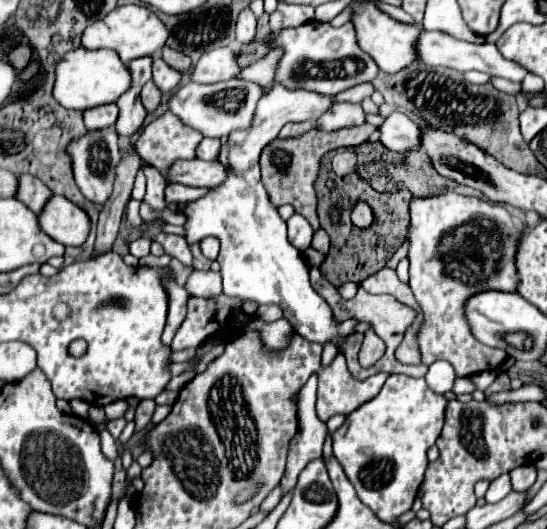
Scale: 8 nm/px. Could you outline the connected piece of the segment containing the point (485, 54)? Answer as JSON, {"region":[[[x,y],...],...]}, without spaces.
{"region":[[[421,29],[419,37],[417,37],[417,43],[415,43],[415,53],[419,55],[419,61],[425,63],[425,65],[433,65],[433,67],[443,65],[443,67],[457,69],[461,73],[465,73],[465,71],[483,71],[483,73],[505,77],[505,79],[511,79],[511,81],[523,81],[523,77],[527,75],[527,69],[519,67],[517,63],[511,63],[511,61],[503,59],[493,43],[473,45],[473,43],[467,43],[467,41],[453,39],[445,33],[439,33],[439,31]]]}

